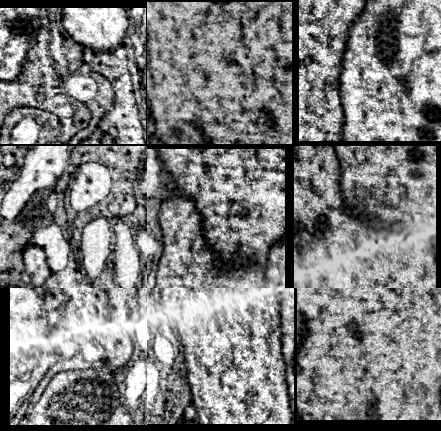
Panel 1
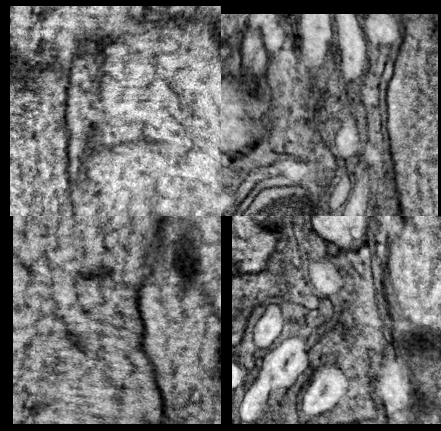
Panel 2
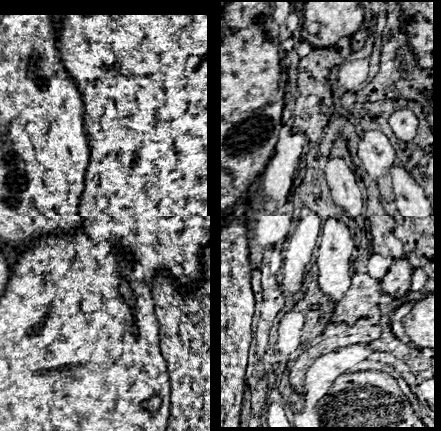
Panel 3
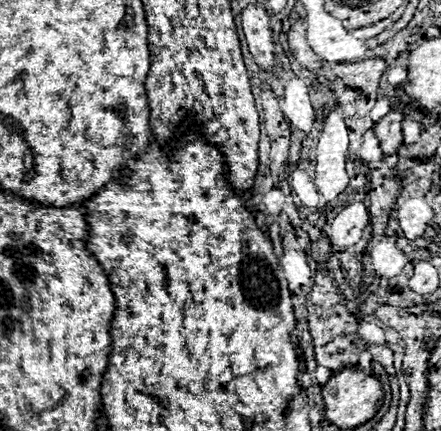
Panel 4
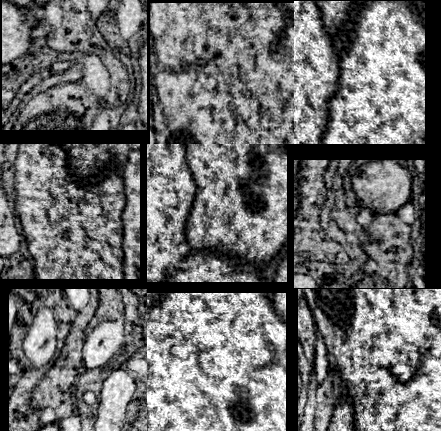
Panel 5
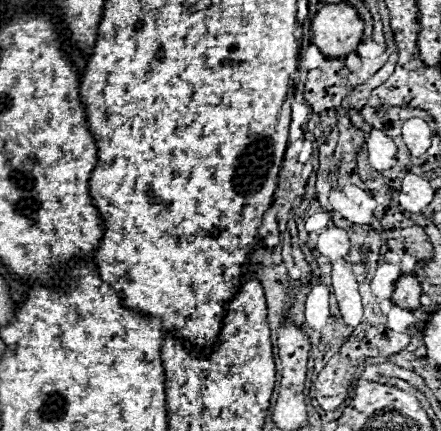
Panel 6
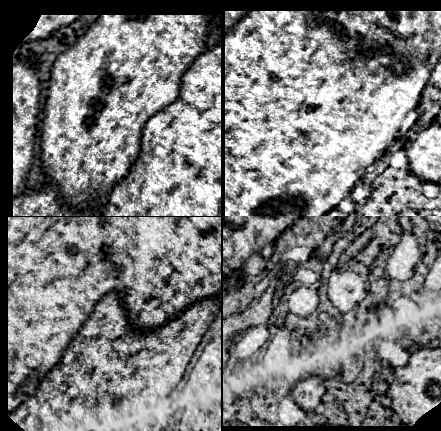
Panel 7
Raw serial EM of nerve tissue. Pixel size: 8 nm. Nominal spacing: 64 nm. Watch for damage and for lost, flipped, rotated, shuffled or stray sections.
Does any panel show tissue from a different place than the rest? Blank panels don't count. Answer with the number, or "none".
none

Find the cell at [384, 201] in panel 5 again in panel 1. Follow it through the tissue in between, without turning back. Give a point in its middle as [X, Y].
[96, 21]

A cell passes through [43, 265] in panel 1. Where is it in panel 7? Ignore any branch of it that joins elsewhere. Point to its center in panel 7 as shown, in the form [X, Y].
[307, 394]

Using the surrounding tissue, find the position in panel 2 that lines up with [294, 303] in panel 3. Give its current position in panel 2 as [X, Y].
[345, 89]

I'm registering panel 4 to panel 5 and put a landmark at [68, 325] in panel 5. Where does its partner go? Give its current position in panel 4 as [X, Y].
[390, 231]

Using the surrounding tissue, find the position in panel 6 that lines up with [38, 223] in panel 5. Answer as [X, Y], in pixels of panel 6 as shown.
[251, 388]

